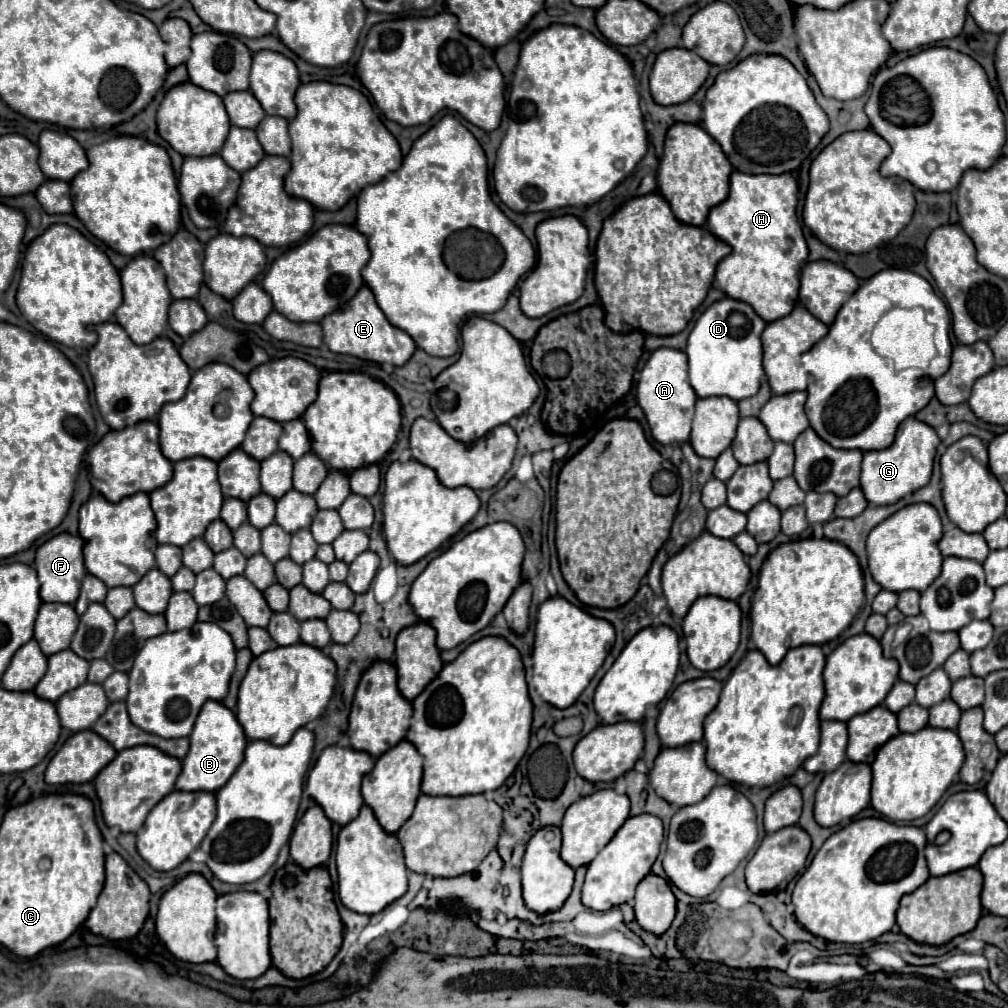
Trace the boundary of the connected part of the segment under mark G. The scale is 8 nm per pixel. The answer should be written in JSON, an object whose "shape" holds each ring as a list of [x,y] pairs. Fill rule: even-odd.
{"shape":[[[909,417],[897,429],[895,443],[883,451],[867,451],[863,455],[861,467],[861,491],[865,499],[873,505],[891,505],[903,499],[907,493],[913,493],[925,487],[933,473],[933,459],[939,445],[939,437],[933,427],[927,423]]]}

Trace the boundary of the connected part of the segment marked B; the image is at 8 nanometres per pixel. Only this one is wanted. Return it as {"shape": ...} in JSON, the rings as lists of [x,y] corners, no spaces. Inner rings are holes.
{"shape":[[[207,701],[195,721],[195,729],[191,733],[191,749],[183,759],[183,771],[175,783],[177,791],[219,791],[233,771],[243,761],[243,753],[247,747],[247,737],[243,727],[237,723],[237,717],[231,709],[227,709],[219,701]]]}

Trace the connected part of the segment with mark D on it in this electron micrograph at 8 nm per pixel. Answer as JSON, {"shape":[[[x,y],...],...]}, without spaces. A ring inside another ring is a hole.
{"shape":[[[723,297],[715,301],[693,325],[687,339],[687,357],[689,357],[689,383],[695,389],[697,397],[731,397],[741,401],[753,397],[759,391],[763,379],[761,365],[761,333],[765,321],[753,311],[751,305]]]}

